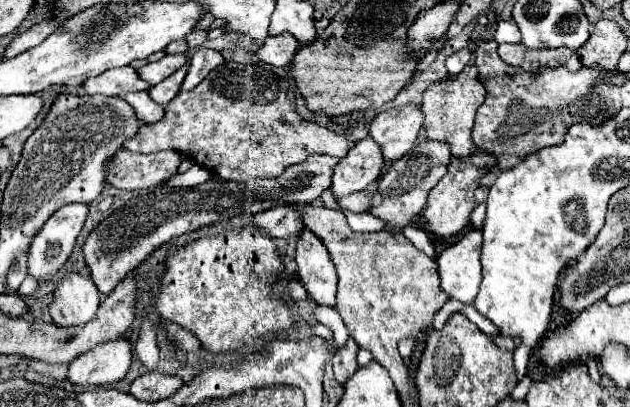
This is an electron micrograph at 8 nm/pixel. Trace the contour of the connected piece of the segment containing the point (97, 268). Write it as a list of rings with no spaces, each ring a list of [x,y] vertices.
[[[312,155],[300,165],[288,167],[282,177],[256,179],[252,181],[252,185],[234,181],[208,181],[194,187],[160,187],[148,193],[140,193],[128,199],[122,209],[102,219],[96,229],[86,237],[82,251],[90,275],[100,293],[110,293],[126,277],[128,271],[138,267],[154,249],[174,237],[192,233],[216,221],[232,219],[242,213],[254,215],[284,203],[312,203],[324,189],[330,187],[336,163],[336,157]]]

